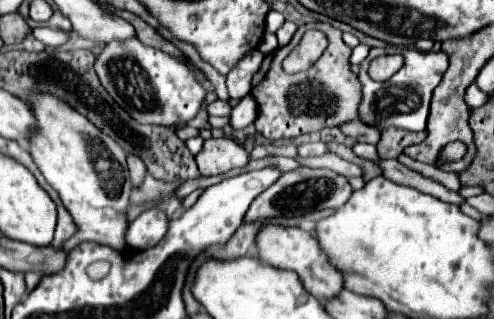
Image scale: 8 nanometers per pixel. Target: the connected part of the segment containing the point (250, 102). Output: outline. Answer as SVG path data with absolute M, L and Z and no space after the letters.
M248 94L233 108L231 126L233 126L233 130L243 130L245 126L253 123L255 118L257 118L256 102L252 95Z

